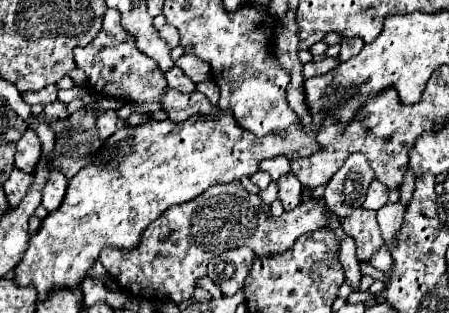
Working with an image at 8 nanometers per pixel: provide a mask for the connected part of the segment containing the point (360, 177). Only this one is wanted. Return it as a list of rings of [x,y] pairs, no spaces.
[[[351,153],[343,167],[333,175],[325,187],[325,203],[337,217],[351,215],[353,209],[361,207],[371,181],[375,179],[373,169],[363,153]]]

